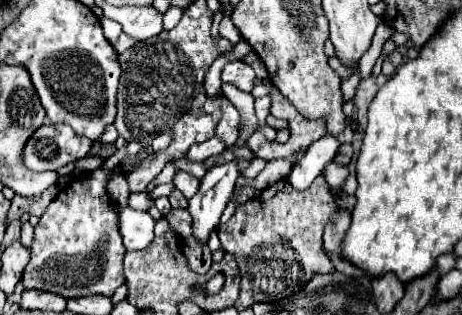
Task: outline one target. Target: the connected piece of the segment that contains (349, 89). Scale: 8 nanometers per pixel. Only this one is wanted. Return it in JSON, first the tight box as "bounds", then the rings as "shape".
{"bounds":[341,65,361,102],"shape":[[[358,65],[354,67],[353,71],[354,72],[351,74],[348,80],[343,81],[341,84],[341,91],[343,94],[344,102],[352,100],[356,93],[358,84],[361,80]]]}

